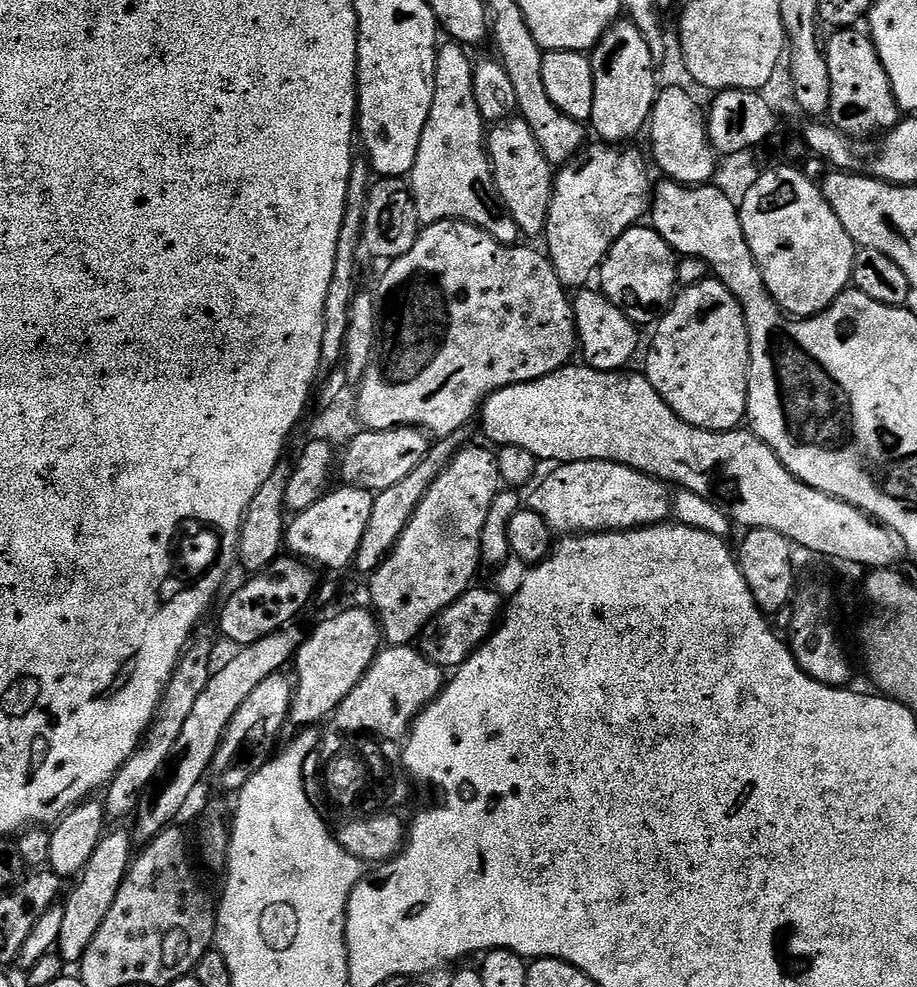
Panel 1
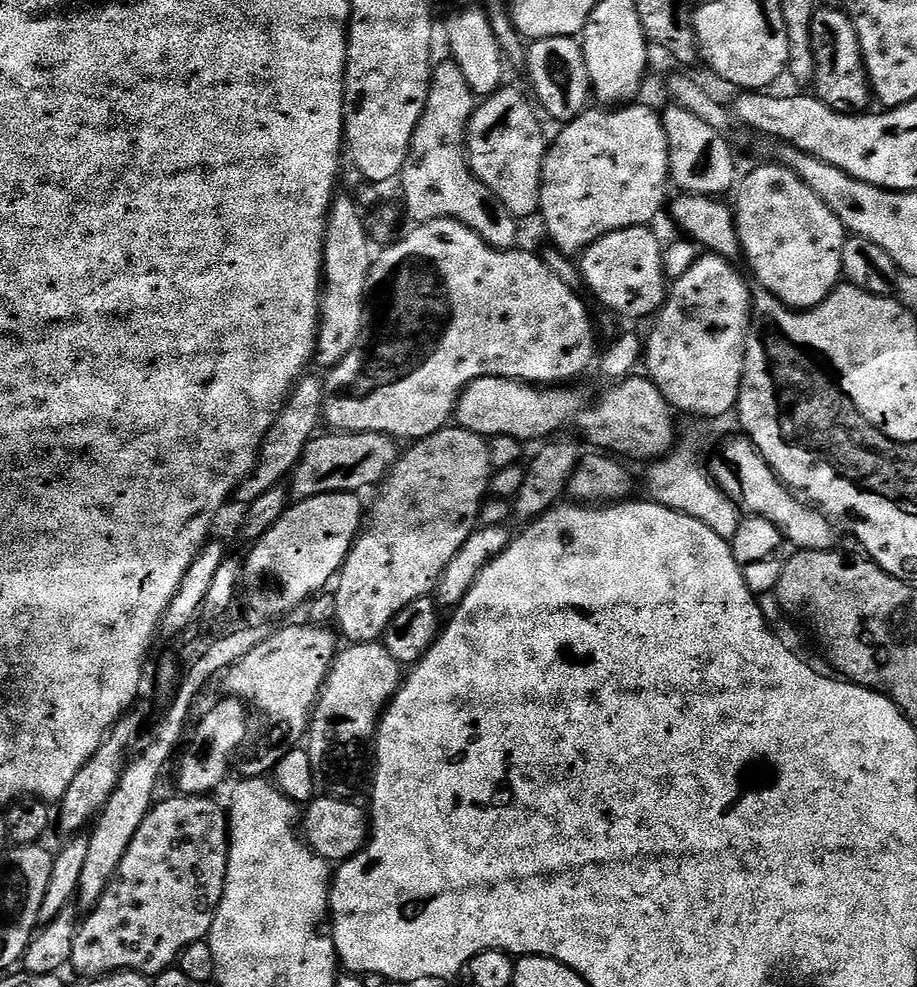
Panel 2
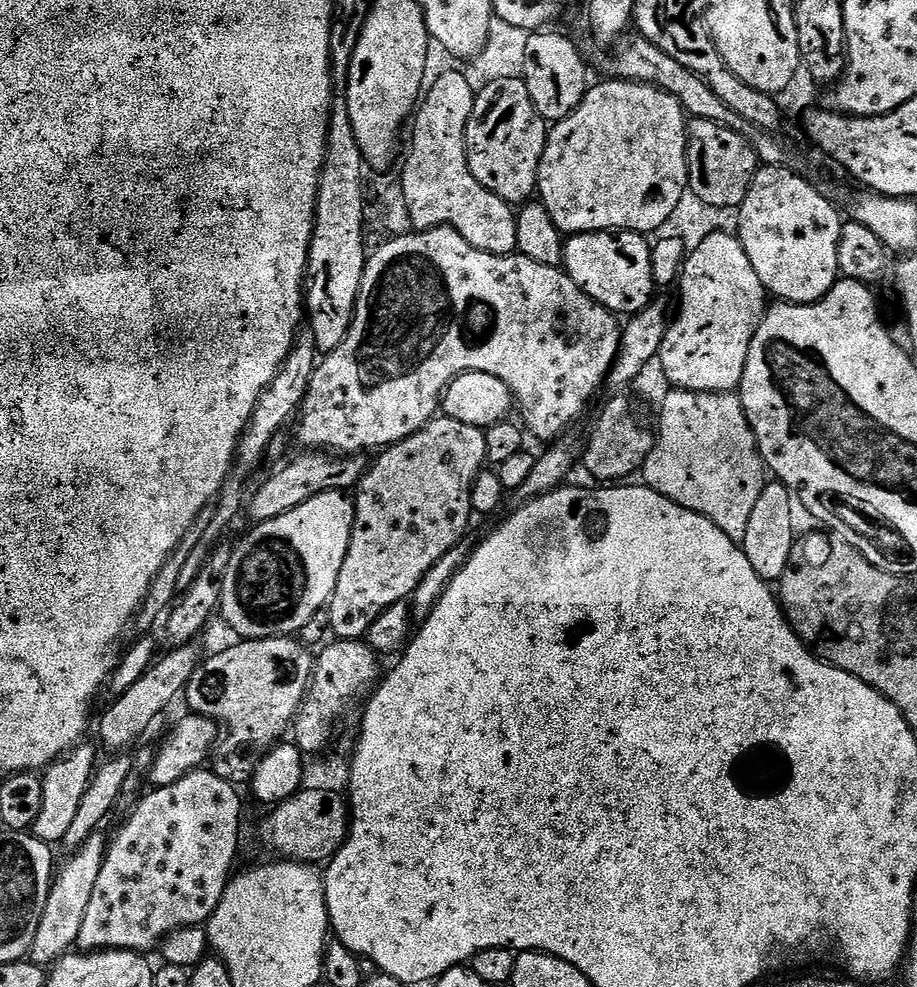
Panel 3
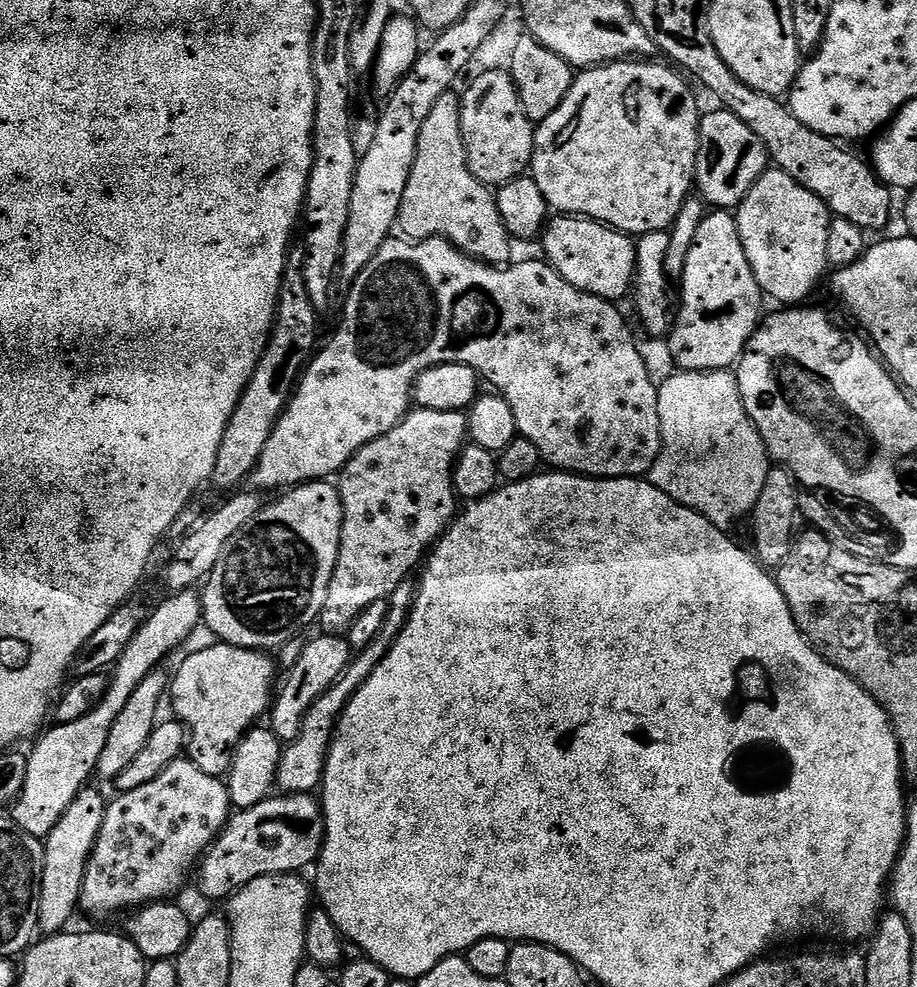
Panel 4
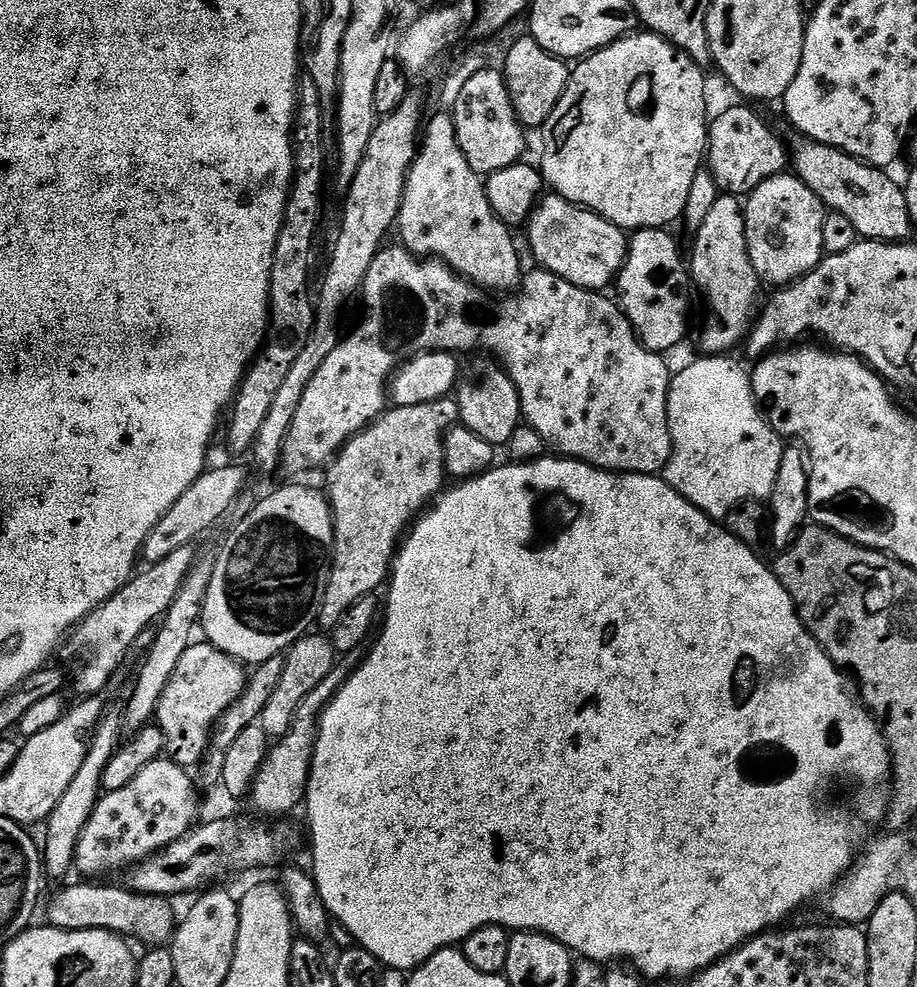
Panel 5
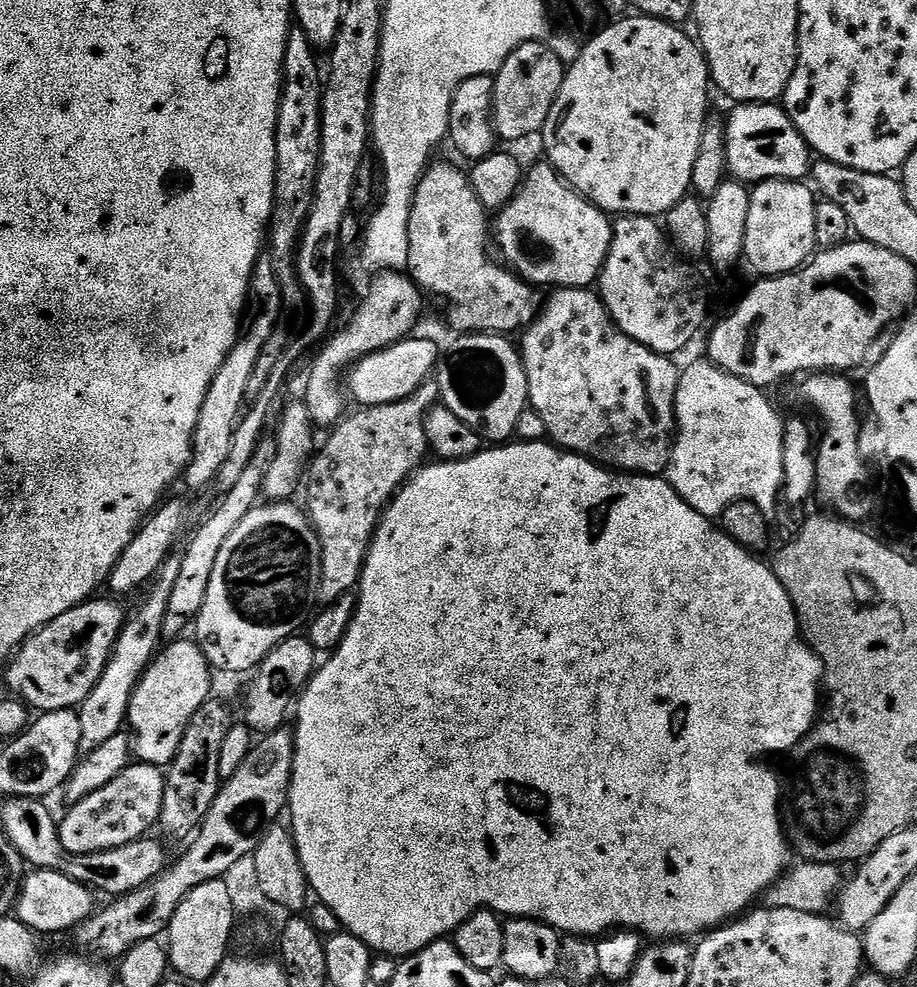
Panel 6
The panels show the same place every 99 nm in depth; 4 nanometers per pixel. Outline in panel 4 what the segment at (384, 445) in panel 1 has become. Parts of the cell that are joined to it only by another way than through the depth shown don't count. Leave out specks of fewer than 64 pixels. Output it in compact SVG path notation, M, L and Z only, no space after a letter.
M240 490L229 496L232 497L209 520L201 519L196 527L177 543L180 545L176 548L176 557L169 562L168 569L164 572L169 593L186 592L195 589L199 580L200 583L207 581L228 551L233 538L262 510L261 497L251 490Z

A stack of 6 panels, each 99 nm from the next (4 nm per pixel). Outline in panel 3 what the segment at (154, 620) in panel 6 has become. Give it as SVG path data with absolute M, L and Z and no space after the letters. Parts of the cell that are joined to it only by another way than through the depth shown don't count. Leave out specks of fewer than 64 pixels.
M100 830L93 832L90 838L86 838L86 842L81 848L75 849L69 855L72 857L61 868L59 865L52 881L52 888L48 891L46 906L40 915L38 934L34 934L34 942L30 953L31 963L41 966L52 966L55 965L57 960L69 955L76 948L76 939L82 930L82 918L86 918L86 906L90 906L90 894L94 892L94 882L98 882L98 870L102 870L102 862L106 851L106 836L103 836L102 833L103 831Z

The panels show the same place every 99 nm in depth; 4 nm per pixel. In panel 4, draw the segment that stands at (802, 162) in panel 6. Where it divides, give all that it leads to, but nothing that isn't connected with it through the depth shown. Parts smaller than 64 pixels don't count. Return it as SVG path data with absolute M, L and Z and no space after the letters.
M705 111L700 117L700 137L696 155L695 187L705 205L716 210L735 210L746 194L760 180L760 175L770 167L770 157L762 138L742 122L733 112Z

